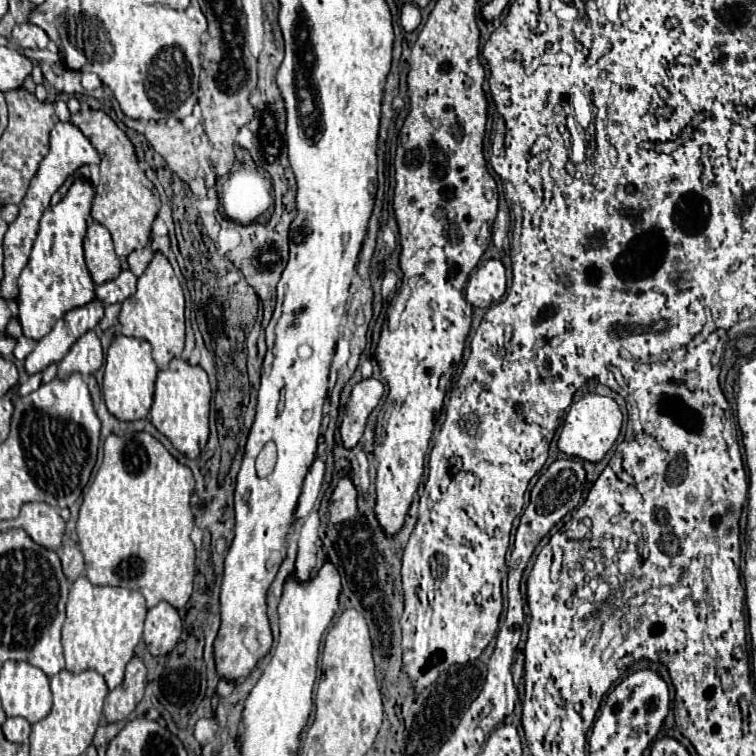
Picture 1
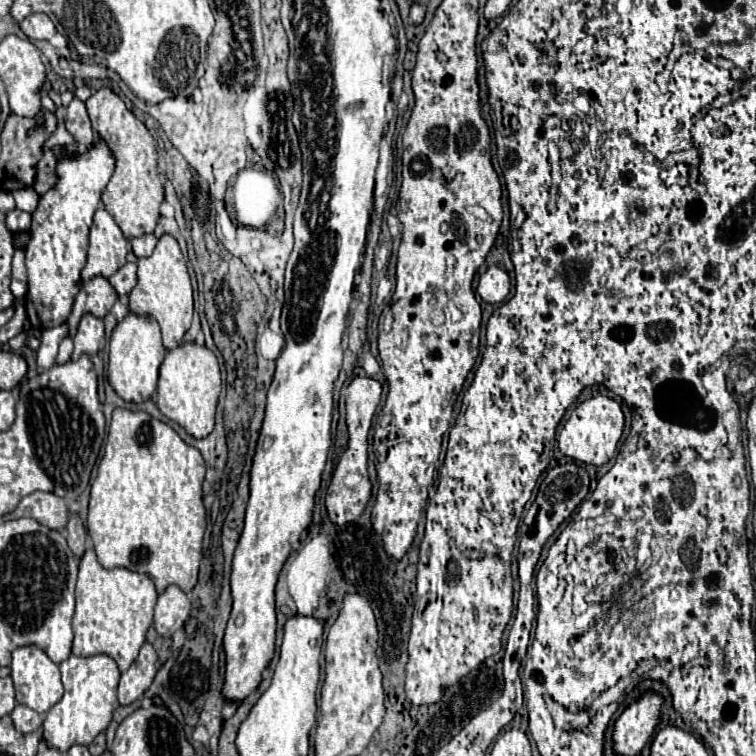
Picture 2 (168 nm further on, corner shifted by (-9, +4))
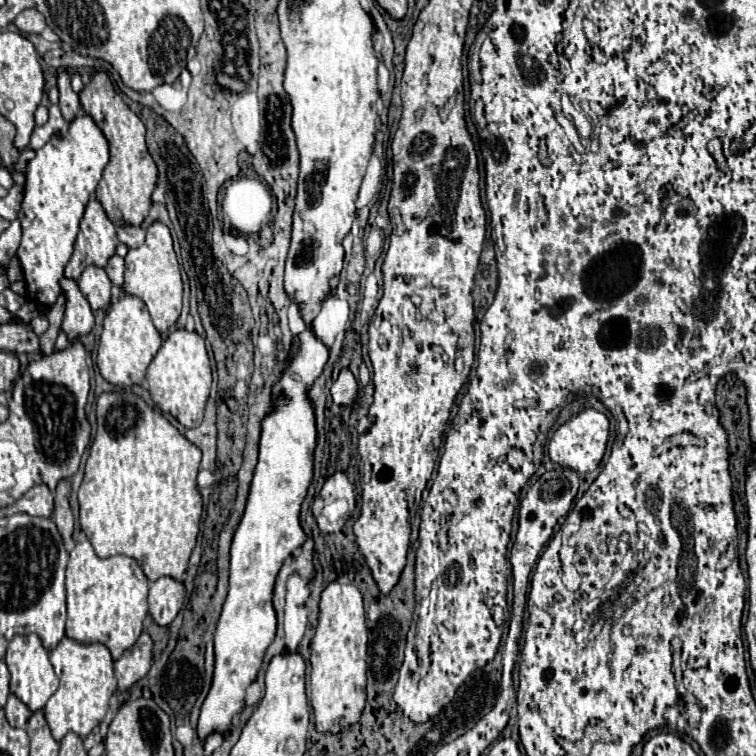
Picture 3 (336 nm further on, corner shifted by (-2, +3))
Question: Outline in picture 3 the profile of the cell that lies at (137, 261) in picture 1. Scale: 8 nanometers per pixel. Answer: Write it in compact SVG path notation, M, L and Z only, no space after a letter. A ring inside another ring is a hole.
M120 227L118 229L118 239L128 247L128 249L138 249L144 243L144 229L142 227Z

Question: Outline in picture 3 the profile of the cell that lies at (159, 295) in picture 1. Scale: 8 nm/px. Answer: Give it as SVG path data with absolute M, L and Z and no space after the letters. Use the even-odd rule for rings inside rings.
M154 223L146 231L144 245L128 251L126 271L124 271L124 291L126 295L138 297L146 303L150 317L162 335L174 329L176 319L180 317L180 311L182 311L182 275L180 275L176 253L172 249L172 237L166 225Z

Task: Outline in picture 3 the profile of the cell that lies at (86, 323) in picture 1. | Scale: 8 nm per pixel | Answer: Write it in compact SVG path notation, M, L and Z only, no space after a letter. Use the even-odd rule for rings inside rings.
M88 267L82 277L78 279L78 287L82 291L82 295L88 299L92 311L96 309L102 309L110 303L110 289L112 289L112 283L106 275L104 269L100 267Z

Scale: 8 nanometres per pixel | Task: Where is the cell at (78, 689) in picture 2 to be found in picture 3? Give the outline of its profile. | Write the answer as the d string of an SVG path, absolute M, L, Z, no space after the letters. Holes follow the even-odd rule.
M64 637L58 647L50 653L50 663L54 671L58 671L60 687L48 699L44 707L44 717L56 741L62 741L66 733L76 733L82 739L100 725L104 715L108 713L108 701L116 691L116 679L112 673L112 657L108 649L100 643L82 645Z

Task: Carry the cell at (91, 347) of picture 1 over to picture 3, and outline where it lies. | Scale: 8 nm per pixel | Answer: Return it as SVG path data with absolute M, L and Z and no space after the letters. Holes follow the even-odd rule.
M62 279L60 287L66 293L66 313L64 313L64 321L62 321L62 331L68 335L68 341L72 343L92 331L94 315L92 315L88 301L80 293L76 281Z

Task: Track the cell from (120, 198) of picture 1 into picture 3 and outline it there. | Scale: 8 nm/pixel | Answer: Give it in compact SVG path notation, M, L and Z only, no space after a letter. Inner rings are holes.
M96 73L90 83L80 93L80 105L82 111L94 119L94 123L104 133L108 145L110 145L110 163L106 165L102 179L96 189L96 199L102 207L116 207L122 215L122 221L126 225L142 225L142 221L148 217L148 211L152 207L152 191L156 187L156 163L152 161L144 133L144 123L128 109L128 105L120 99L120 95L114 91L110 79L106 73Z

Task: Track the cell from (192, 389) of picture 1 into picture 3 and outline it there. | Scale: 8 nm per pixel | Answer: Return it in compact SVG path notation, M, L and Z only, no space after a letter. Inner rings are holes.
M186 329L172 331L152 359L144 385L150 391L154 405L162 413L170 413L186 429L196 429L202 423L204 407L212 385L210 357L204 347L204 339L198 333L188 333Z

